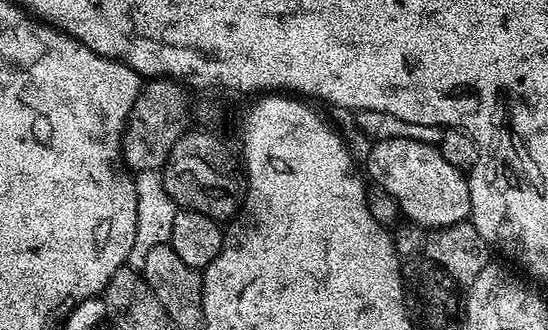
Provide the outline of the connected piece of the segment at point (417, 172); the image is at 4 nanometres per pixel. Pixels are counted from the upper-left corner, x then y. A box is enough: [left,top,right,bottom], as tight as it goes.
[368,137,471,229]

